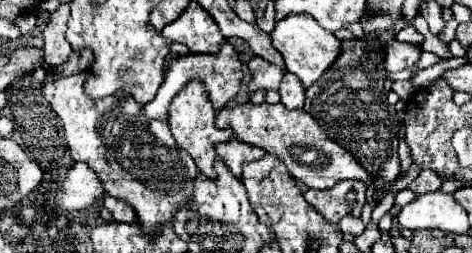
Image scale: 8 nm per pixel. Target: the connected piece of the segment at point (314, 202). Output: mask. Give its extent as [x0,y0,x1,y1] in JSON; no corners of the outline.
[304,180,366,224]

